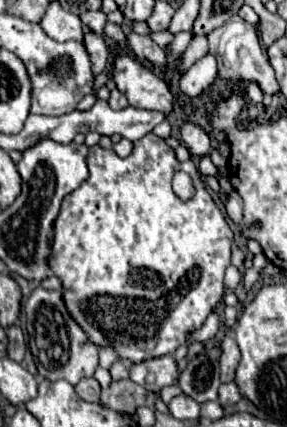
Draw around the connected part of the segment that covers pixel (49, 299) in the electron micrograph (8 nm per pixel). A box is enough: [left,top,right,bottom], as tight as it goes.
[25,286,97,384]

